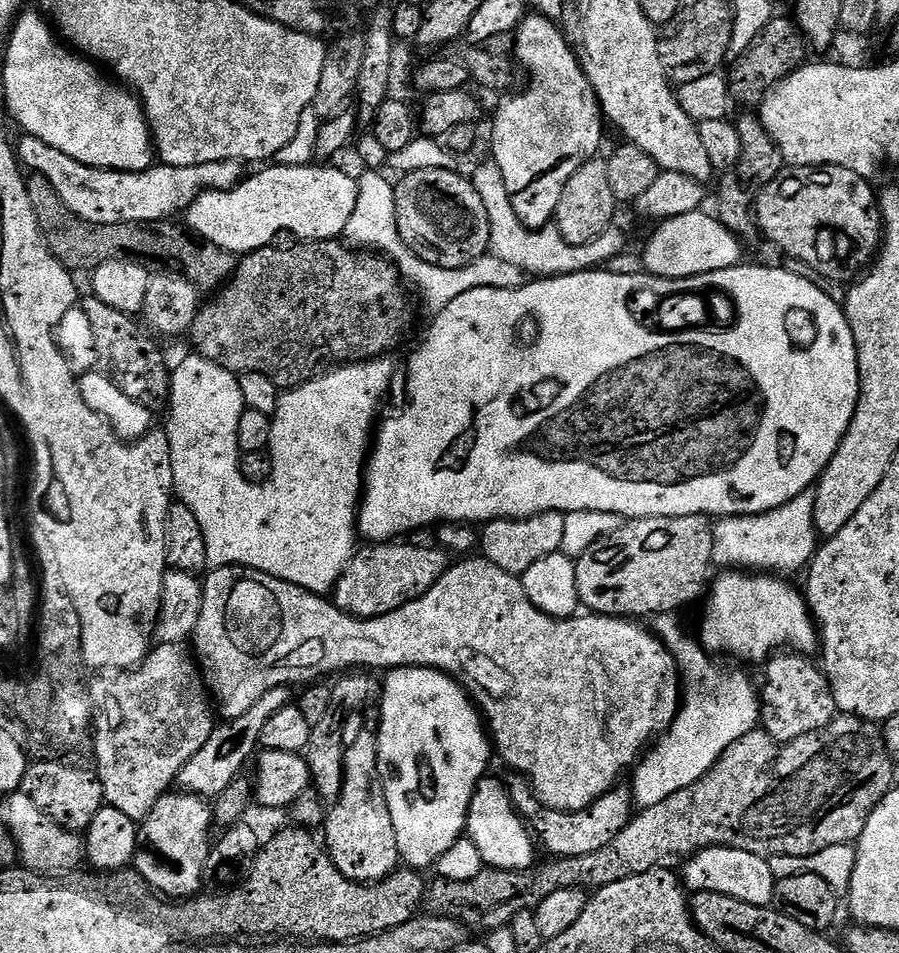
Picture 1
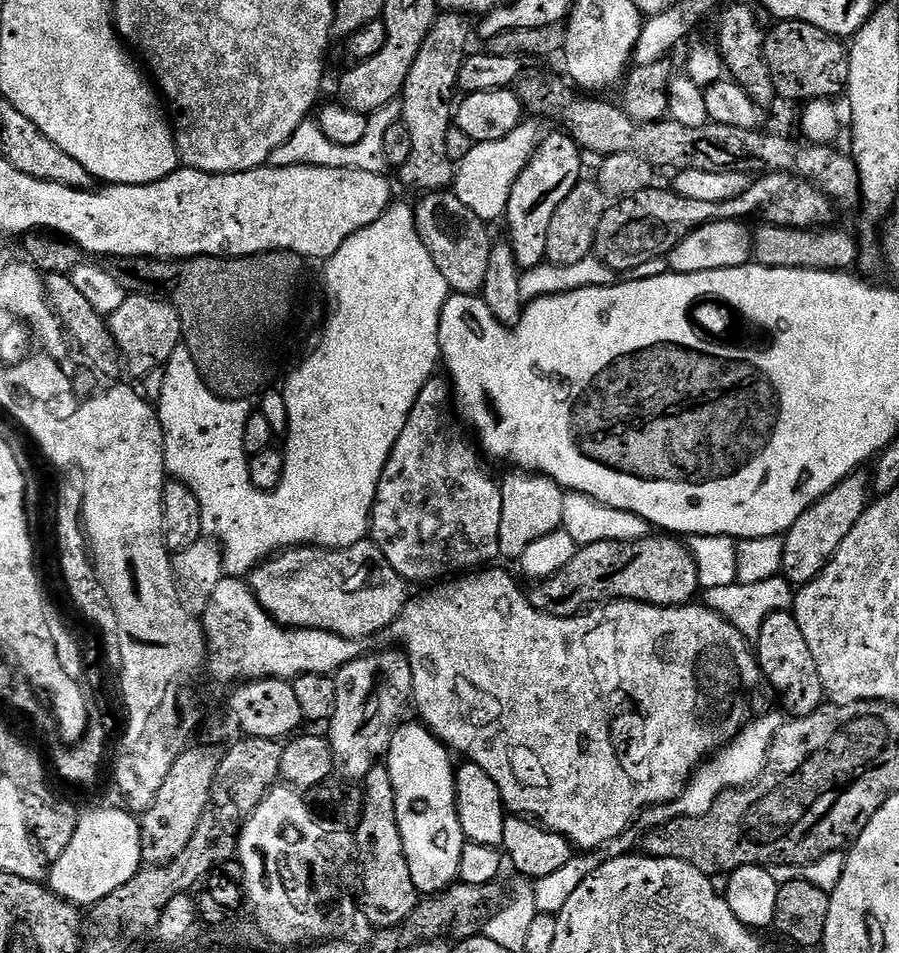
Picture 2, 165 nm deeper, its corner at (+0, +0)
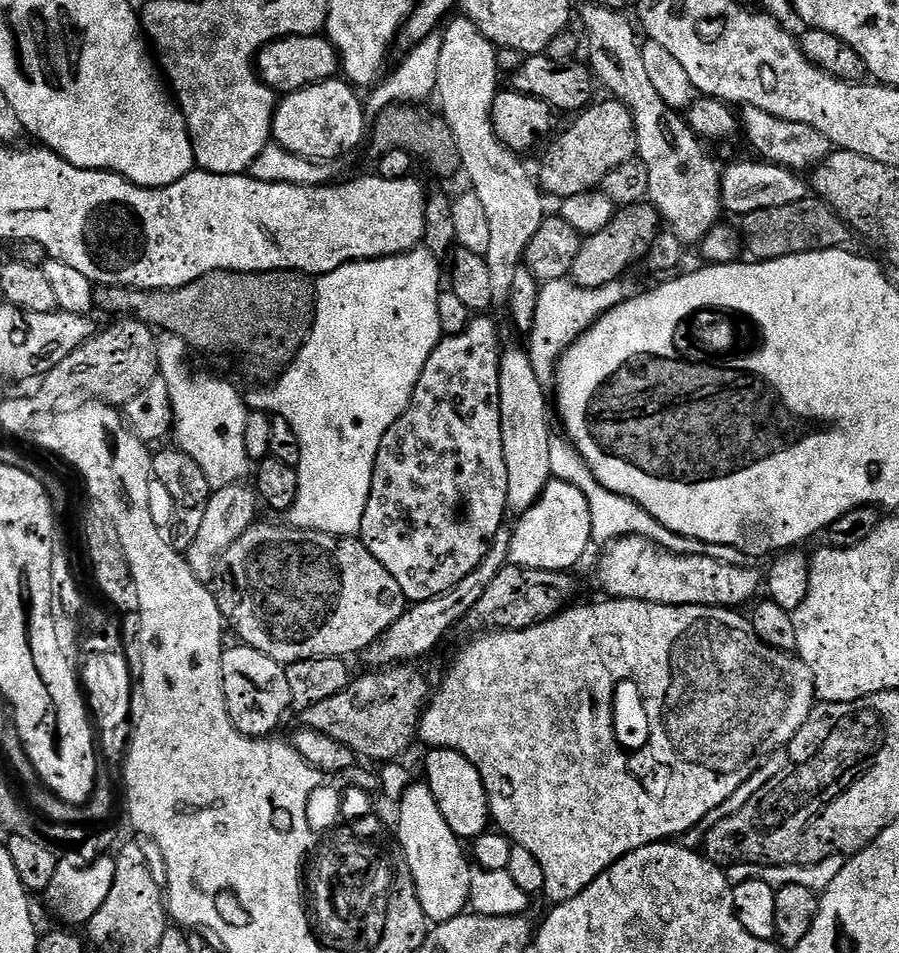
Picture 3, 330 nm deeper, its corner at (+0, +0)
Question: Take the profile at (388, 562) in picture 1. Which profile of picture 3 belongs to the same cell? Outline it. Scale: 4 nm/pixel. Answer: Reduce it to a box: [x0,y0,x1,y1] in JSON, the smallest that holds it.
[214,522,406,666]

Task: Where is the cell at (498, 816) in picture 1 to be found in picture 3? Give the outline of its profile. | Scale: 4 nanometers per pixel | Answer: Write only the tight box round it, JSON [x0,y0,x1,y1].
[423,748,492,842]

